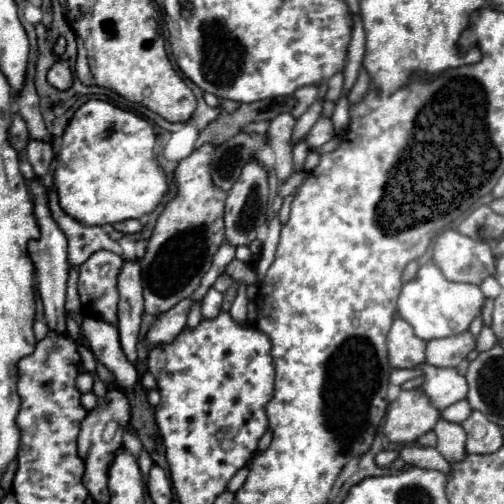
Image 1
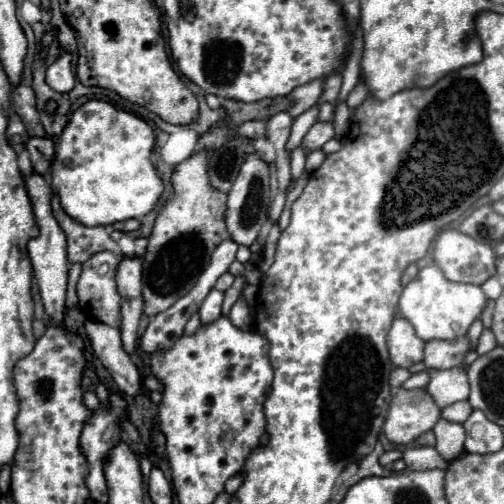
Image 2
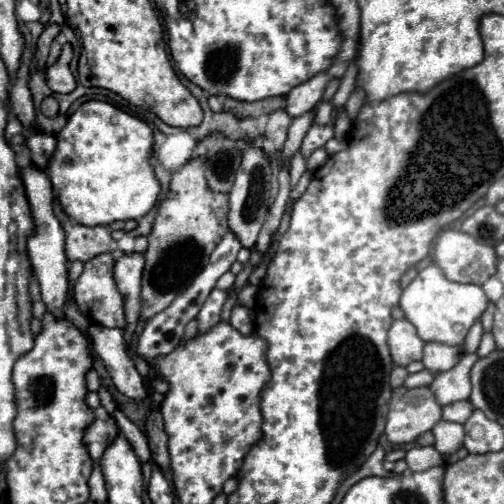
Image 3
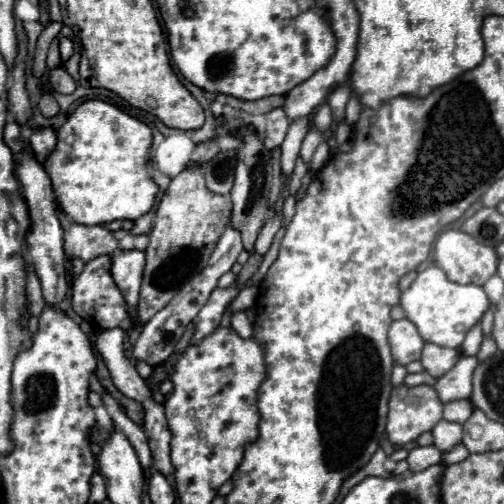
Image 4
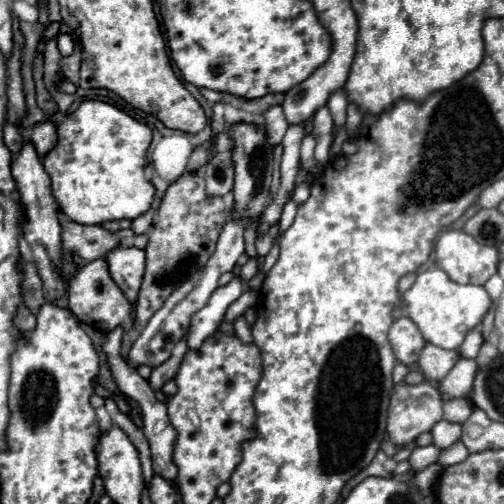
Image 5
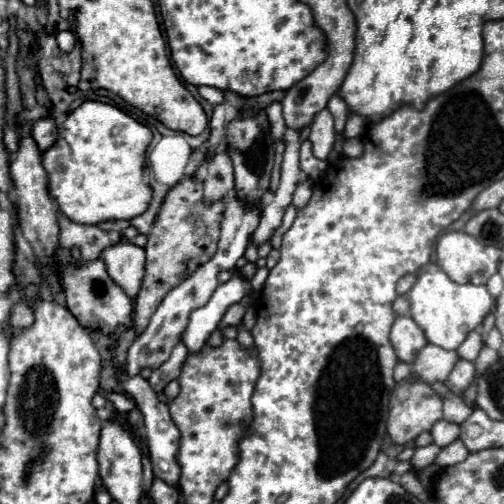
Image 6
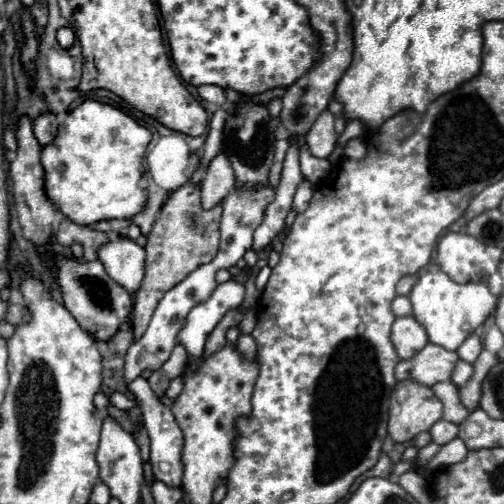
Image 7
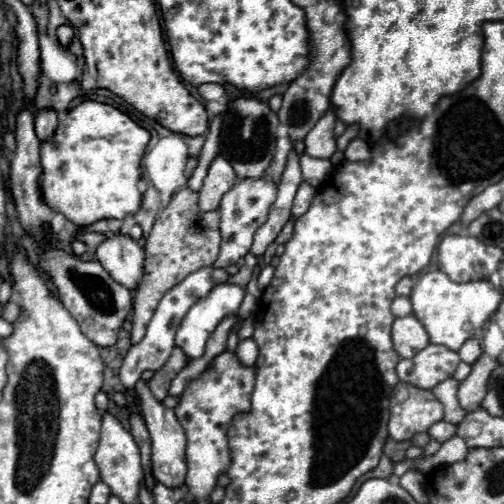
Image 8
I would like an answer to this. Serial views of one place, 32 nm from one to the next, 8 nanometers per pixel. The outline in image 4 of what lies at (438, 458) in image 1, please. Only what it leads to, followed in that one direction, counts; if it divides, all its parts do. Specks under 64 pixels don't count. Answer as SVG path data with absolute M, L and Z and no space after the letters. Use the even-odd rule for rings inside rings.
M416 446L410 450L406 462L410 462L412 472L420 472L434 464L442 464L442 452L436 450L436 446Z

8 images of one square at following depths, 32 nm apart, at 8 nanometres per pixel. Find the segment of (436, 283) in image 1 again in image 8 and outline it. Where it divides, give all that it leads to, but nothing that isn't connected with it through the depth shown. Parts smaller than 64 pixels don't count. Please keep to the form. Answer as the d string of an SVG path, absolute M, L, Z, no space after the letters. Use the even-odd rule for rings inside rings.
M432 270L418 278L410 294L414 316L426 328L432 344L442 344L450 350L458 350L468 338L472 338L496 312L502 292L496 290L488 280L458 284L452 282L444 272Z

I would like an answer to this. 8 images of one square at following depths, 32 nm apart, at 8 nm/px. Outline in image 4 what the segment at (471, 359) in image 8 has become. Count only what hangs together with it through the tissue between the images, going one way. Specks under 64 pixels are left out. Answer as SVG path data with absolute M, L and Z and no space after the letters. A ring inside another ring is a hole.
M476 324L476 326L468 332L468 336L466 336L464 344L462 344L462 354L466 354L466 356L476 356L480 344L482 344L482 328L480 328L480 324Z

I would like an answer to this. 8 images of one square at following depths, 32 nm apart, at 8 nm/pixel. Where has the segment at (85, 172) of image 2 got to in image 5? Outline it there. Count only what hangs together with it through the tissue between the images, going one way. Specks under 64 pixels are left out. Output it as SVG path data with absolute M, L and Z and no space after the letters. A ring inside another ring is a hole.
M100 100L82 102L68 118L58 126L58 144L44 158L44 168L52 180L52 194L60 204L60 210L78 224L104 224L110 220L134 220L150 210L154 200L154 184L146 180L144 168L148 164L148 146L152 142L152 130Z

